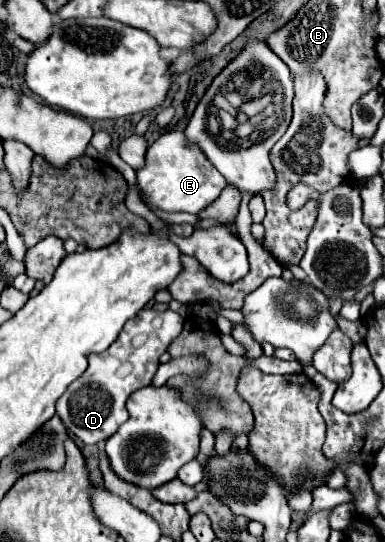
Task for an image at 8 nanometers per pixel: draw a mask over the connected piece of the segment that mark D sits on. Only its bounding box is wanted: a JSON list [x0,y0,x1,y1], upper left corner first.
[56,309,182,443]

